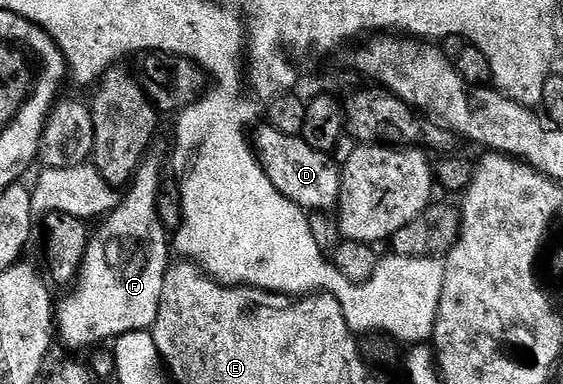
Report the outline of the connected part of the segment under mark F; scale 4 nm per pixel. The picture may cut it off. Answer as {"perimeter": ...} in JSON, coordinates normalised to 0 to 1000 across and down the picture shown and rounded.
{"perimeter":[[[258,406],[249,438],[242,443],[240,461],[226,484],[227,505],[220,503],[208,542],[183,568],[185,589],[172,607],[169,599],[162,609],[142,719],[135,724],[126,755],[130,763],[114,786],[105,786],[103,878],[128,909],[149,909],[155,898],[171,904],[179,893],[197,891],[220,867],[263,862],[277,841],[288,747],[302,698],[302,607],[291,594],[281,549],[288,458],[284,461],[284,419],[270,406]]]}

